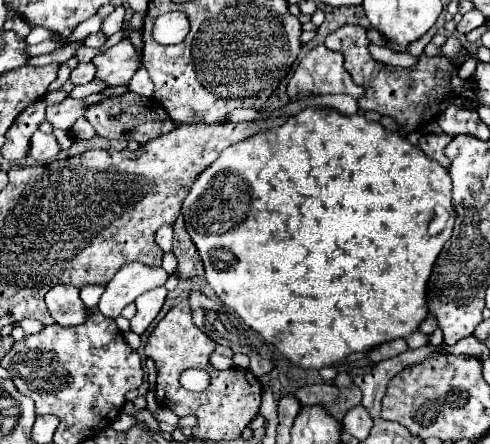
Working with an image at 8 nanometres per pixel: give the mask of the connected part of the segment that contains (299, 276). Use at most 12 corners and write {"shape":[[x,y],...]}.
{"shape":[[306,108],[182,204],[216,296],[290,364],[406,338],[448,170]]}

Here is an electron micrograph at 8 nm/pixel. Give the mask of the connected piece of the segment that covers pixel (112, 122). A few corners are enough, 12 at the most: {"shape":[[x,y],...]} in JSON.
{"shape":[[106,98],[86,118],[102,138],[148,140],[176,124],[158,100]]}

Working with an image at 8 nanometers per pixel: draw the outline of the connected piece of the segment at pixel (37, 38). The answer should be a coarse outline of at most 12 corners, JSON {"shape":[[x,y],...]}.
{"shape":[[30,26],[28,42],[40,44],[52,36],[46,28]]}

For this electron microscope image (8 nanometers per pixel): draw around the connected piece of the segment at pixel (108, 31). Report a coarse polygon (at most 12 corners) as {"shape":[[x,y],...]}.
{"shape":[[115,7],[101,30],[108,38],[121,30],[125,9]]}

